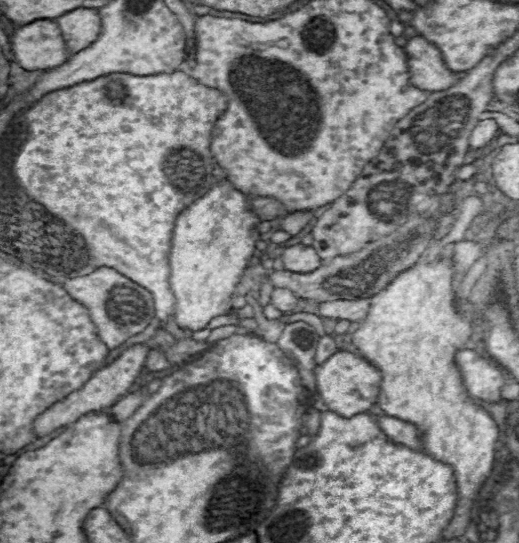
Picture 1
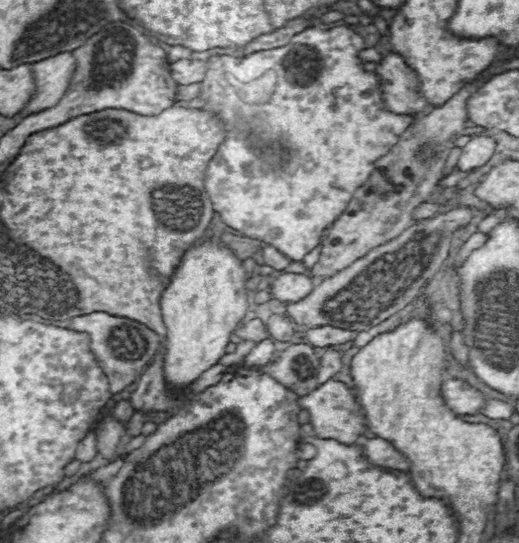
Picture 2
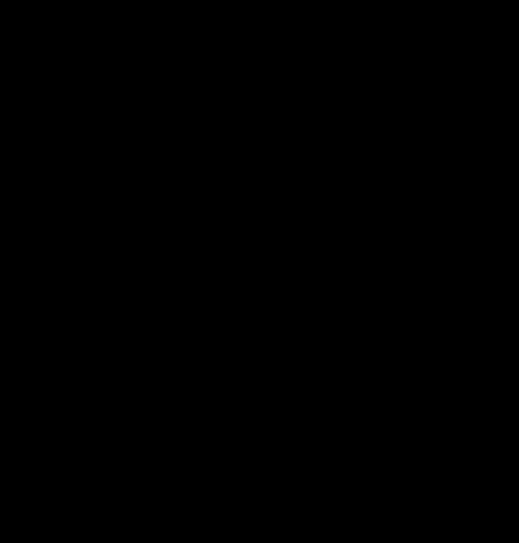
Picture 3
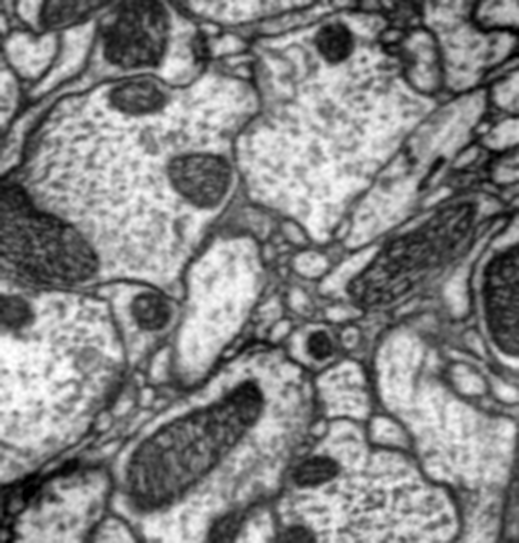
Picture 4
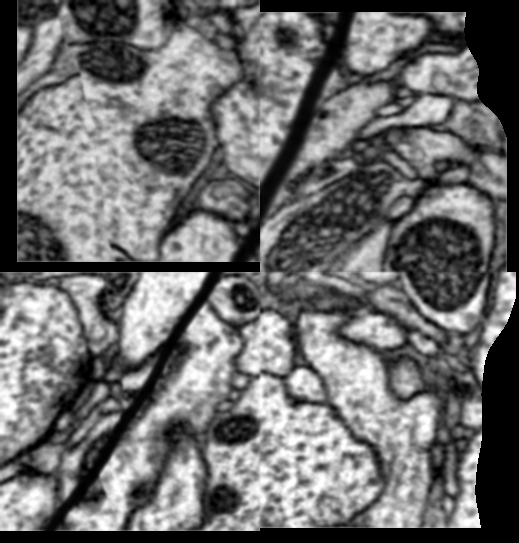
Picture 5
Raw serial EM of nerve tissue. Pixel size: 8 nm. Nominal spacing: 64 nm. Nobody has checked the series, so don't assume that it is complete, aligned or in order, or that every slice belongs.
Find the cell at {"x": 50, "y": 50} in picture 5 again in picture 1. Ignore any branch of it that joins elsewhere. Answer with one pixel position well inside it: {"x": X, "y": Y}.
{"x": 80, "y": 27}

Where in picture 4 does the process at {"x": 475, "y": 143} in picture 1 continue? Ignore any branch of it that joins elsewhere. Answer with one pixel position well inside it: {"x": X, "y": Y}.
{"x": 514, "y": 131}

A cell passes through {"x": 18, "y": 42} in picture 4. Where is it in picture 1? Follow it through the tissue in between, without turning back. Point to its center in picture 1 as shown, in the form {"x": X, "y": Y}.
{"x": 39, "y": 46}

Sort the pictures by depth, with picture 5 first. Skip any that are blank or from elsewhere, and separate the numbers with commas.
5, 4, 2, 1

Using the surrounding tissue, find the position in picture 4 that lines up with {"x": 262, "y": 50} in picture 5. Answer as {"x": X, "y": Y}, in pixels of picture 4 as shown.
{"x": 314, "y": 57}

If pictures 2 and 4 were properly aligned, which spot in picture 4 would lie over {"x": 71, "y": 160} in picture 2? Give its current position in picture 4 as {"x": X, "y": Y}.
{"x": 98, "y": 128}

